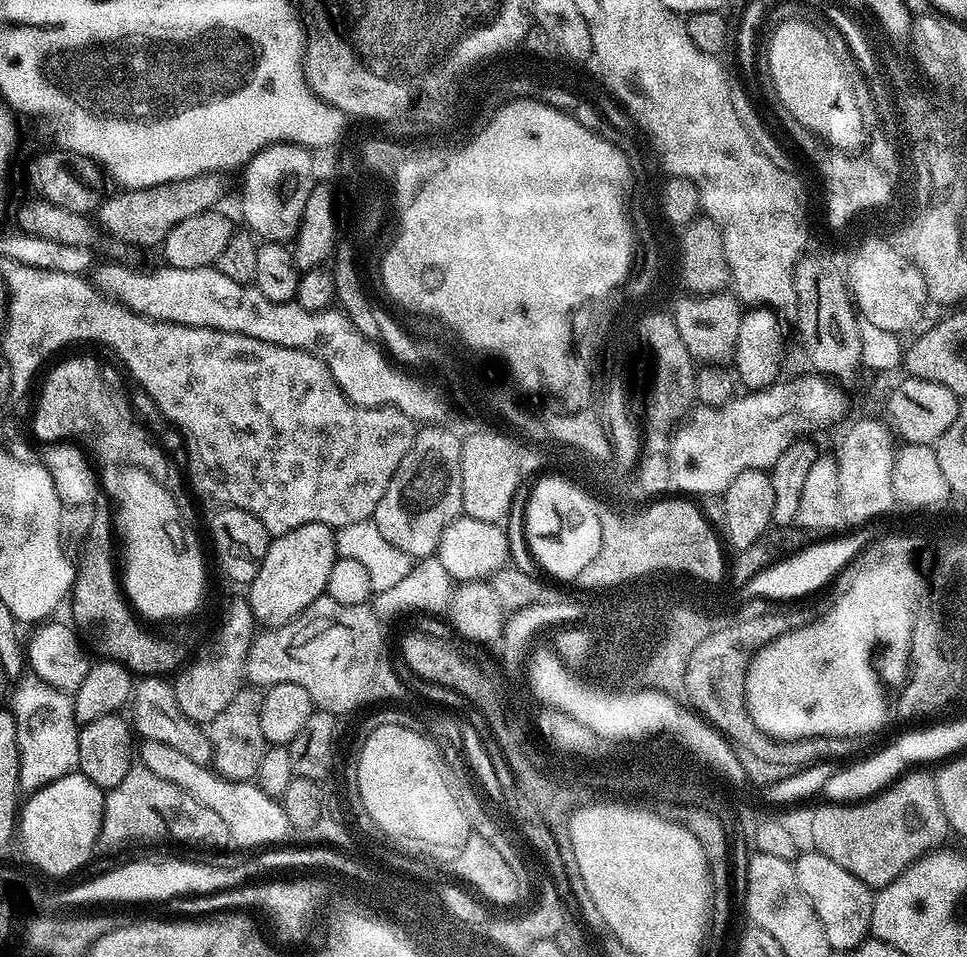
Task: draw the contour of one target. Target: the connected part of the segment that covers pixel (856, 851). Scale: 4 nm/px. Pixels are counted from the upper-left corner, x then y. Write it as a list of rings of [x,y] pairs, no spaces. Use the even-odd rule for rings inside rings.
[[[928,770],[905,771],[883,791],[859,803],[822,803],[810,820],[808,836],[812,839],[811,847],[826,854],[826,858],[833,862],[838,862],[838,866],[850,870],[850,874],[866,882],[868,888],[879,890],[894,882],[894,878],[903,874],[913,862],[926,853],[939,849],[943,845],[940,843],[950,836],[948,819],[938,798],[935,775],[931,771],[924,771]]]

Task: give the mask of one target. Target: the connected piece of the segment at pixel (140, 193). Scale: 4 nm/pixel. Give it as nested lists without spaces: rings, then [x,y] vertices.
[[[203,172],[200,176],[186,178],[185,180],[171,180],[165,184],[155,184],[149,188],[130,188],[117,191],[117,196],[109,195],[98,209],[98,224],[101,229],[106,228],[110,235],[118,236],[130,244],[138,244],[142,248],[152,248],[163,245],[166,234],[182,222],[182,218],[194,218],[194,214],[211,212],[217,207],[220,195],[224,192],[224,184],[215,172]]]

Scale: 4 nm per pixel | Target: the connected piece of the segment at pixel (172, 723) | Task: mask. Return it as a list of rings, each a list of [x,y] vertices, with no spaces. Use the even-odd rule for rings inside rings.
[[[146,676],[137,679],[132,685],[132,699],[130,701],[130,724],[137,737],[145,741],[153,740],[171,746],[186,758],[194,758],[194,762],[209,765],[212,761],[212,747],[208,741],[205,729],[195,724],[186,714],[182,714],[182,706],[178,706],[176,689],[171,679],[162,676]]]

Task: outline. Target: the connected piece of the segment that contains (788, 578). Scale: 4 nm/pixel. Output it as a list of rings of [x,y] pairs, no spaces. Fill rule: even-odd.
[[[859,527],[852,530],[852,533],[842,538],[834,538],[826,542],[812,542],[809,545],[794,553],[776,564],[771,564],[764,571],[760,571],[751,582],[744,586],[747,597],[761,597],[769,601],[803,599],[814,594],[814,590],[820,589],[829,580],[833,581],[839,572],[869,546],[872,541],[872,534],[869,534],[867,527]]]

